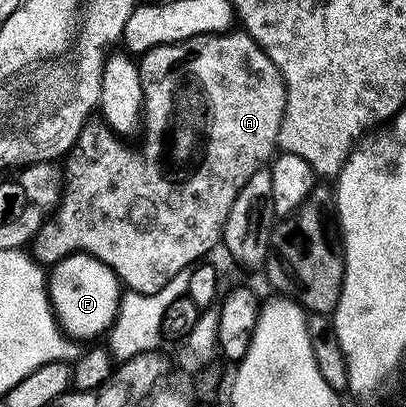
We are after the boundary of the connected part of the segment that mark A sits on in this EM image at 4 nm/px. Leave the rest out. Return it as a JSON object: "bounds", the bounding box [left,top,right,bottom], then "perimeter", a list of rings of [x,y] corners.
{"bounds":[31,32,285,293],"perimeter":[[[222,32],[220,34],[200,34],[182,42],[172,42],[156,46],[140,55],[141,83],[143,84],[143,135],[141,154],[136,154],[129,146],[124,146],[122,139],[113,133],[108,124],[100,120],[90,120],[79,132],[79,140],[69,150],[63,162],[63,185],[61,188],[61,203],[53,212],[53,217],[34,235],[31,243],[32,257],[36,258],[42,267],[52,268],[59,260],[72,254],[90,254],[107,264],[111,272],[121,281],[126,291],[135,293],[157,293],[169,280],[174,279],[183,269],[200,263],[209,256],[213,249],[222,245],[227,224],[227,212],[231,212],[231,204],[235,204],[235,196],[255,176],[255,172],[266,165],[273,150],[278,149],[277,137],[285,111],[285,81],[275,68],[275,64],[259,48],[252,36],[244,32]]]}

